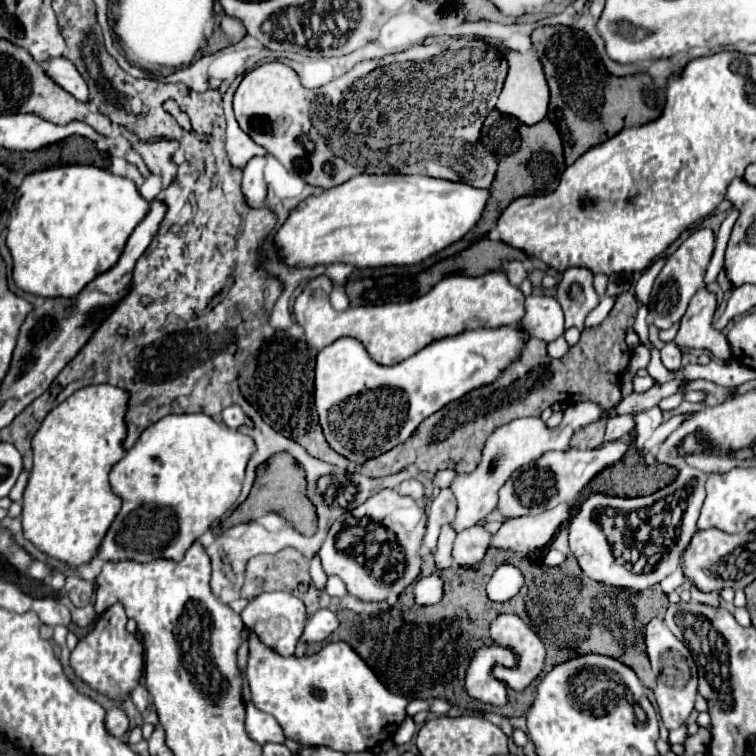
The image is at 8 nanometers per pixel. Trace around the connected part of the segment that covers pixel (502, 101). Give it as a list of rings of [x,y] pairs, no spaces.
[[[507,52],[505,60],[507,60],[507,78],[497,98],[495,110],[501,114],[509,114],[527,126],[533,126],[547,116],[547,106],[549,106],[549,90],[547,90],[547,80],[543,78],[541,62],[535,56],[535,52],[523,52],[523,54]]]

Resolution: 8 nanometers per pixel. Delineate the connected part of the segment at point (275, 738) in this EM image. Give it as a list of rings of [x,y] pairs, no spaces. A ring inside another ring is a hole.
[[[247,702],[247,718],[245,718],[245,730],[251,740],[257,744],[267,744],[267,742],[283,742],[283,730],[275,722],[275,718],[267,712],[261,712],[255,708],[251,702]]]

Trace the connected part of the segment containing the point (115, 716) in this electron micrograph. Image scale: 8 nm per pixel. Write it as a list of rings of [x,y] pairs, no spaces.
[[[111,708],[105,714],[105,728],[111,736],[115,738],[123,738],[129,730],[129,718],[125,716],[125,712],[121,708]]]

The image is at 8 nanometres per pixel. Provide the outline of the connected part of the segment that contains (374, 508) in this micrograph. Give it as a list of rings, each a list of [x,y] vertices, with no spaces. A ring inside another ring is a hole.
[[[381,490],[365,504],[347,512],[343,520],[335,520],[319,550],[321,566],[325,574],[339,576],[349,594],[361,600],[379,602],[389,596],[399,596],[421,572],[419,546],[425,536],[425,522],[427,516],[419,502],[409,496],[401,496],[395,490]],[[345,530],[345,546],[339,548],[339,538]]]

